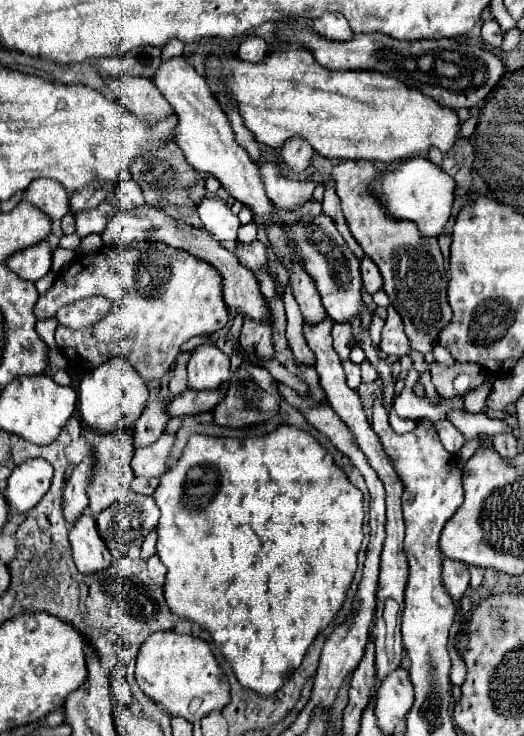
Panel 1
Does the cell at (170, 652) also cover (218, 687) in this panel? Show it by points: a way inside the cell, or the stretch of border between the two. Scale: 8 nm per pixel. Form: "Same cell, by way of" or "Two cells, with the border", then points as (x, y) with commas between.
Same cell, by way of (216, 687)

